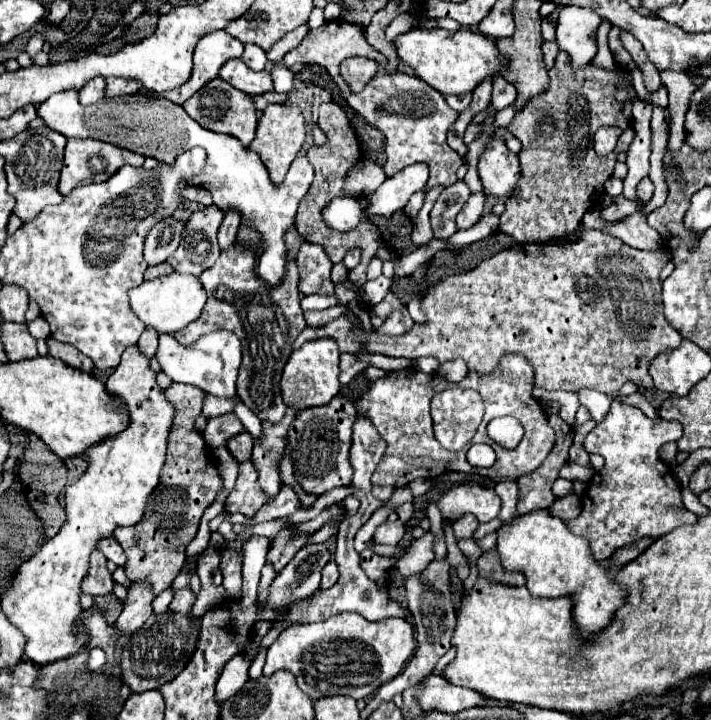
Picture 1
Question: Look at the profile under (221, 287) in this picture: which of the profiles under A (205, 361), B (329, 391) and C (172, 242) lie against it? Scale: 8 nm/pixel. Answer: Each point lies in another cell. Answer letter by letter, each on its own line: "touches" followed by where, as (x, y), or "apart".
A: touches (211, 331)
B: touches (280, 380)
C: apart

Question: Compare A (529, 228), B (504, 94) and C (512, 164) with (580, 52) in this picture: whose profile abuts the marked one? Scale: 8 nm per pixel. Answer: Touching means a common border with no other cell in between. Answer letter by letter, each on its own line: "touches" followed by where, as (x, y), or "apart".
A: touches (571, 61)
B: apart
C: apart

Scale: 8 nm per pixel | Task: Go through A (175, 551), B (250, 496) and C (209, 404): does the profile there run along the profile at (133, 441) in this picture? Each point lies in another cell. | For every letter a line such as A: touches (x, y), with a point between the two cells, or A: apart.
A: touches (160, 470)
B: apart
C: apart

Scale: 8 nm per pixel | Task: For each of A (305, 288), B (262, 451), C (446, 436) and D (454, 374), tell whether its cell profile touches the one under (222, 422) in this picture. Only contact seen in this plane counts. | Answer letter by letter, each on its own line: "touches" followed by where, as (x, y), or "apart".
A: apart
B: apart
C: apart
D: apart

